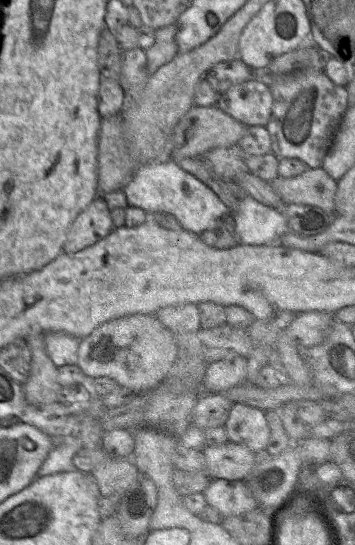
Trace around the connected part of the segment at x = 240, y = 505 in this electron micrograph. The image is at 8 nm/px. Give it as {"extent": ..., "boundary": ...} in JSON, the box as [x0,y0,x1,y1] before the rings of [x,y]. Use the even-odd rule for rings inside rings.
{"extent":[203,480,260,517],"boundary":[[[211,480],[203,491],[206,502],[223,517],[236,516],[260,508],[245,481]]]}

